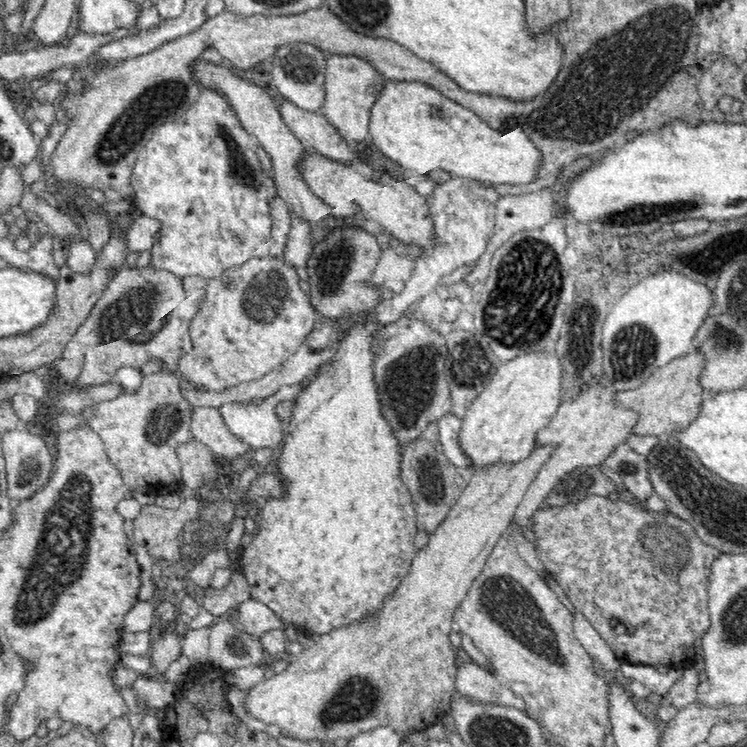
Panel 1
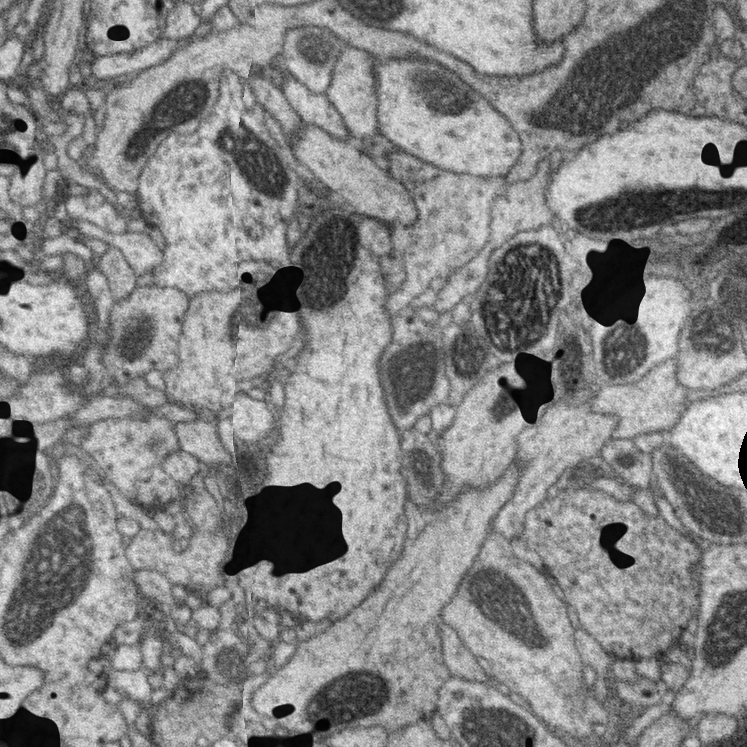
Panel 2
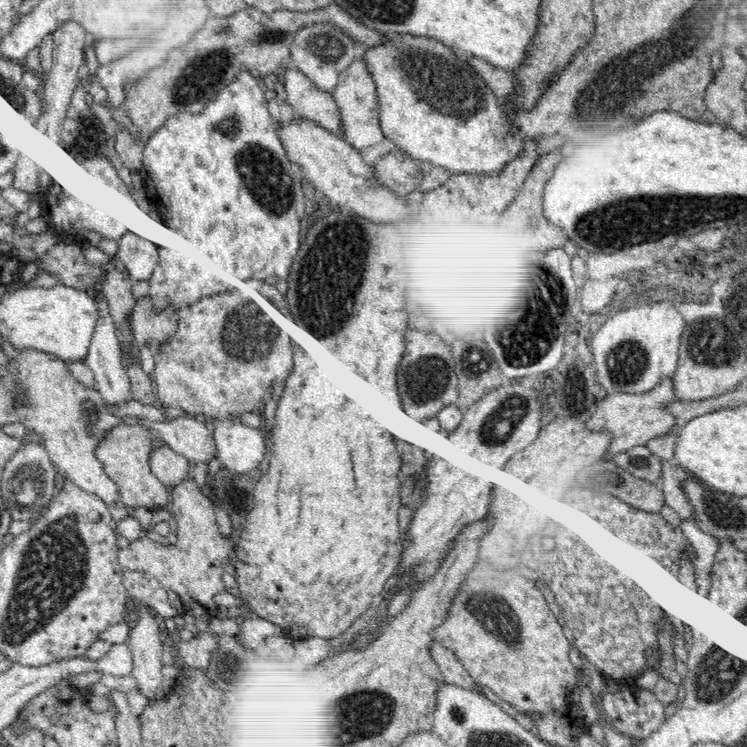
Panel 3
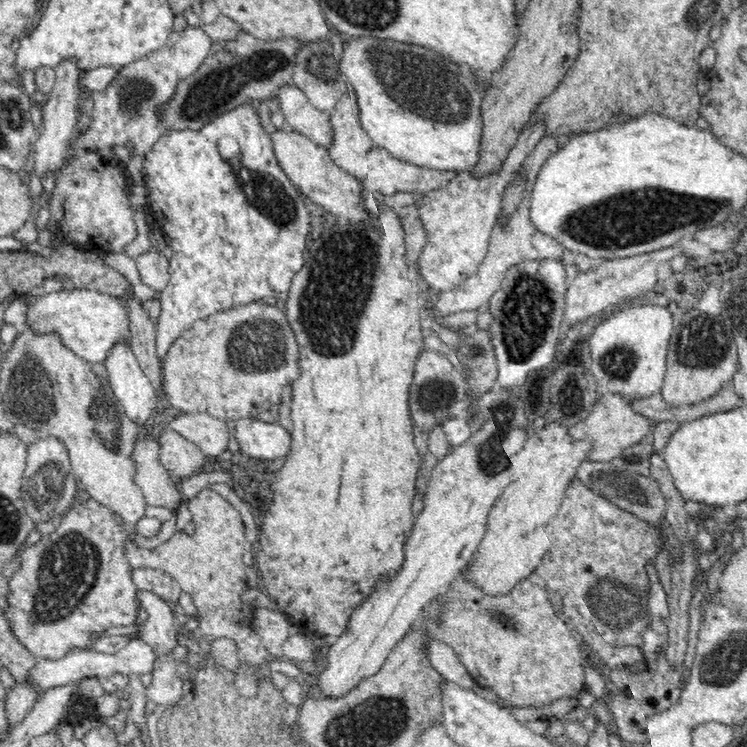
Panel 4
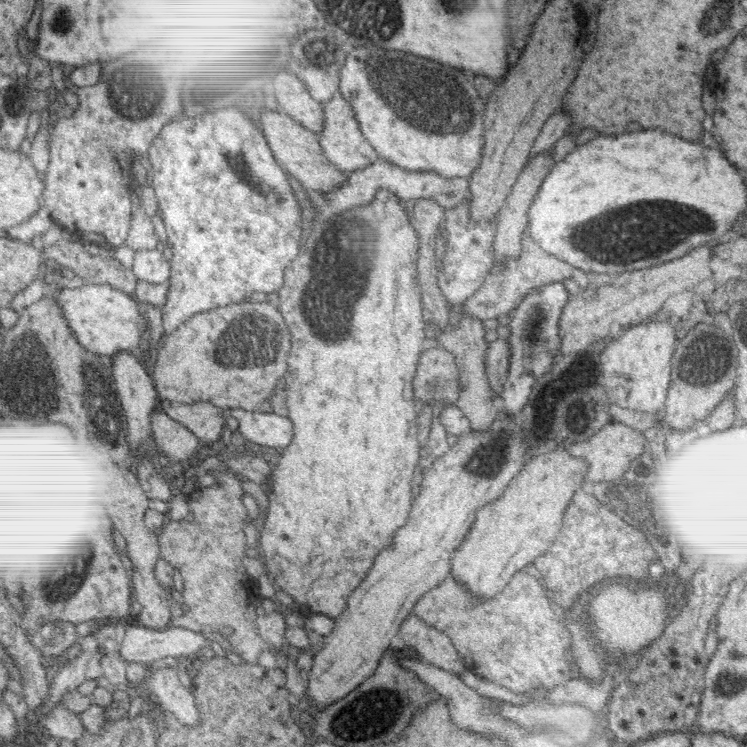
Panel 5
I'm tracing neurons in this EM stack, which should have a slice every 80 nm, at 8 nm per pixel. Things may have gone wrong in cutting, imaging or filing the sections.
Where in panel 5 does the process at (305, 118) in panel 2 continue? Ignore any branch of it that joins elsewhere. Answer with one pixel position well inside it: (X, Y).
(293, 98)

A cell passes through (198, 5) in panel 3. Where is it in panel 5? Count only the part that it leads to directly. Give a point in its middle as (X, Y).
(88, 188)

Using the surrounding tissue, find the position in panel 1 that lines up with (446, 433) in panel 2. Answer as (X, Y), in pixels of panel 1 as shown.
(456, 441)

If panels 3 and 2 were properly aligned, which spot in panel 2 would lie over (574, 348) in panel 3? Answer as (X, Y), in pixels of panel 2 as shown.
(571, 340)

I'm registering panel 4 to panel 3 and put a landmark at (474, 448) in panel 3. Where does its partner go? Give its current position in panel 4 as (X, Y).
(476, 464)

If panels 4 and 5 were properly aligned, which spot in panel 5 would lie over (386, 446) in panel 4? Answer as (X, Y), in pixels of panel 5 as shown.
(381, 435)

